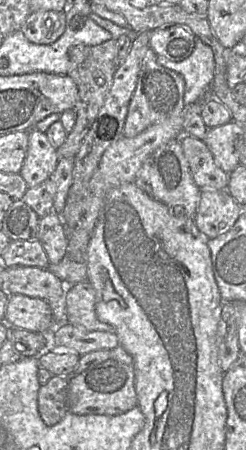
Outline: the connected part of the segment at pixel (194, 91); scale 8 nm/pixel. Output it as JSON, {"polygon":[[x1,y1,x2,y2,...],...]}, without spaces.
{"polygon":[[197,38,194,50,181,61,170,61,157,55,158,64,183,76,185,81,184,104,201,101,214,78,215,60,212,49]]}

